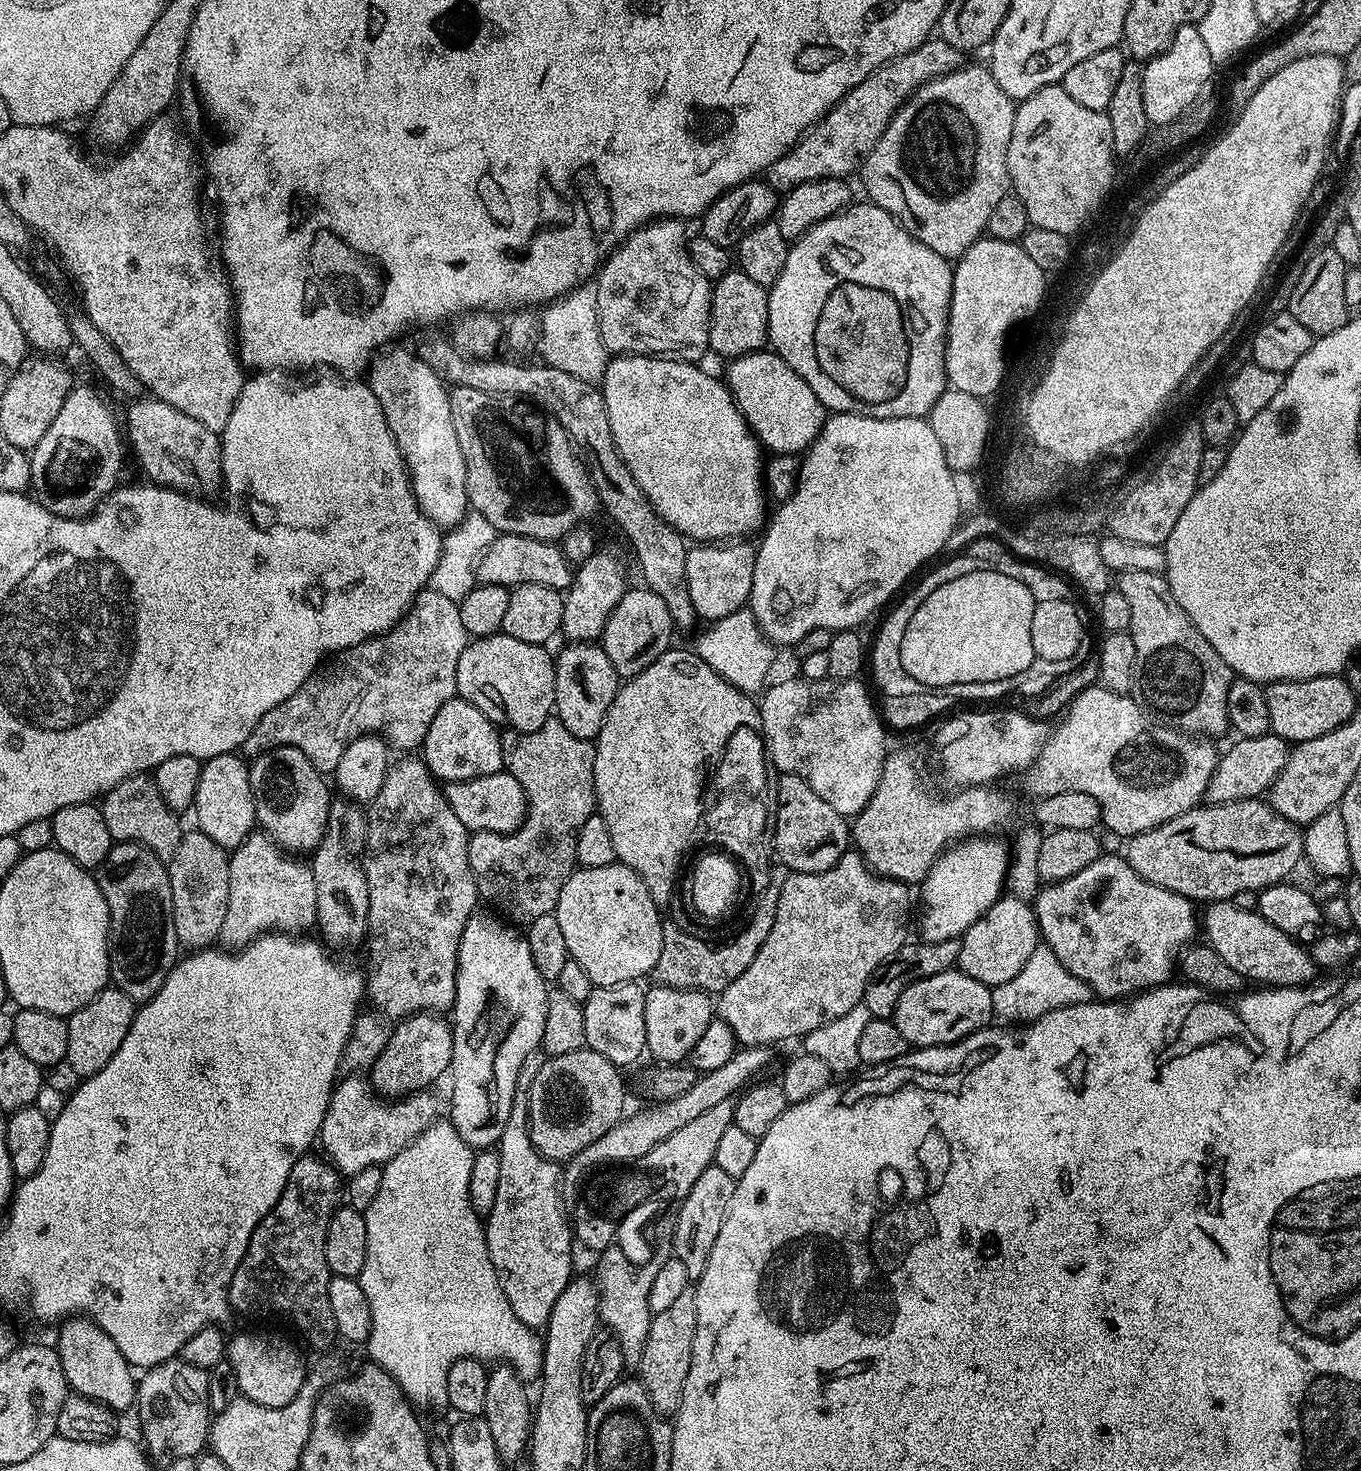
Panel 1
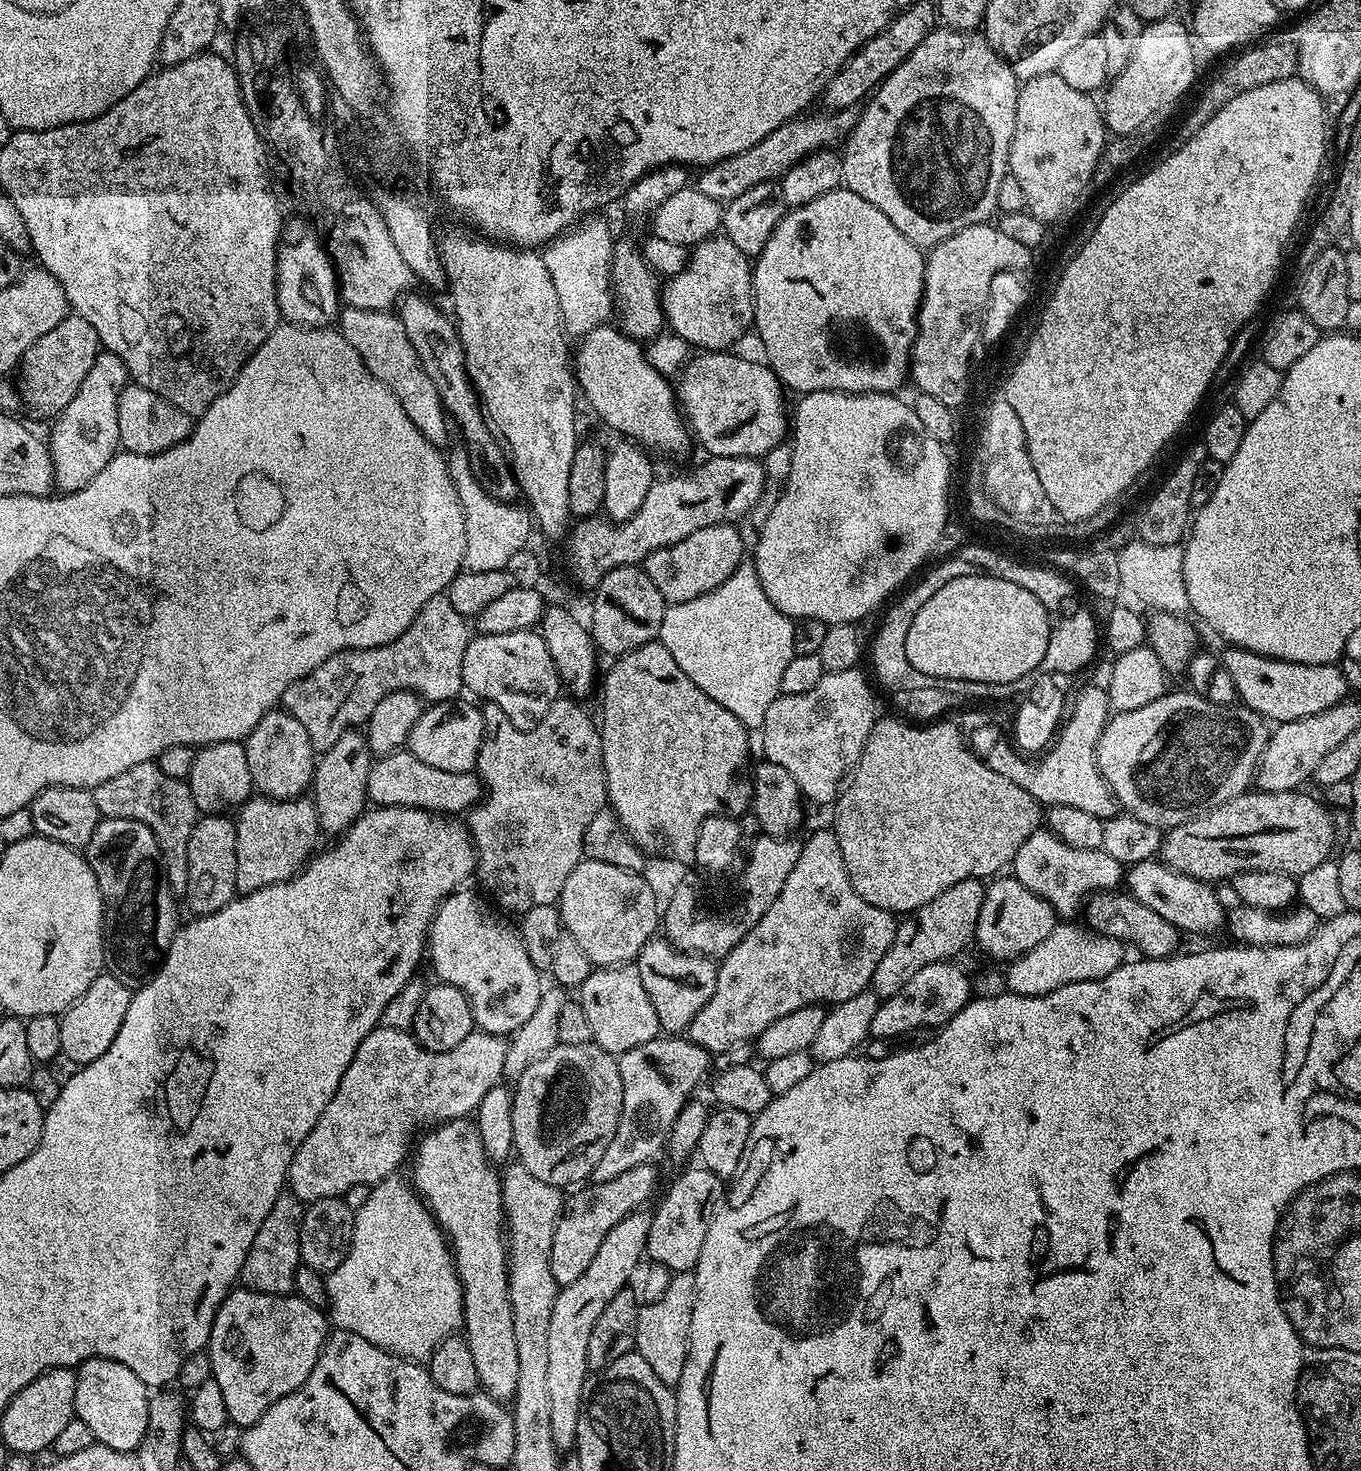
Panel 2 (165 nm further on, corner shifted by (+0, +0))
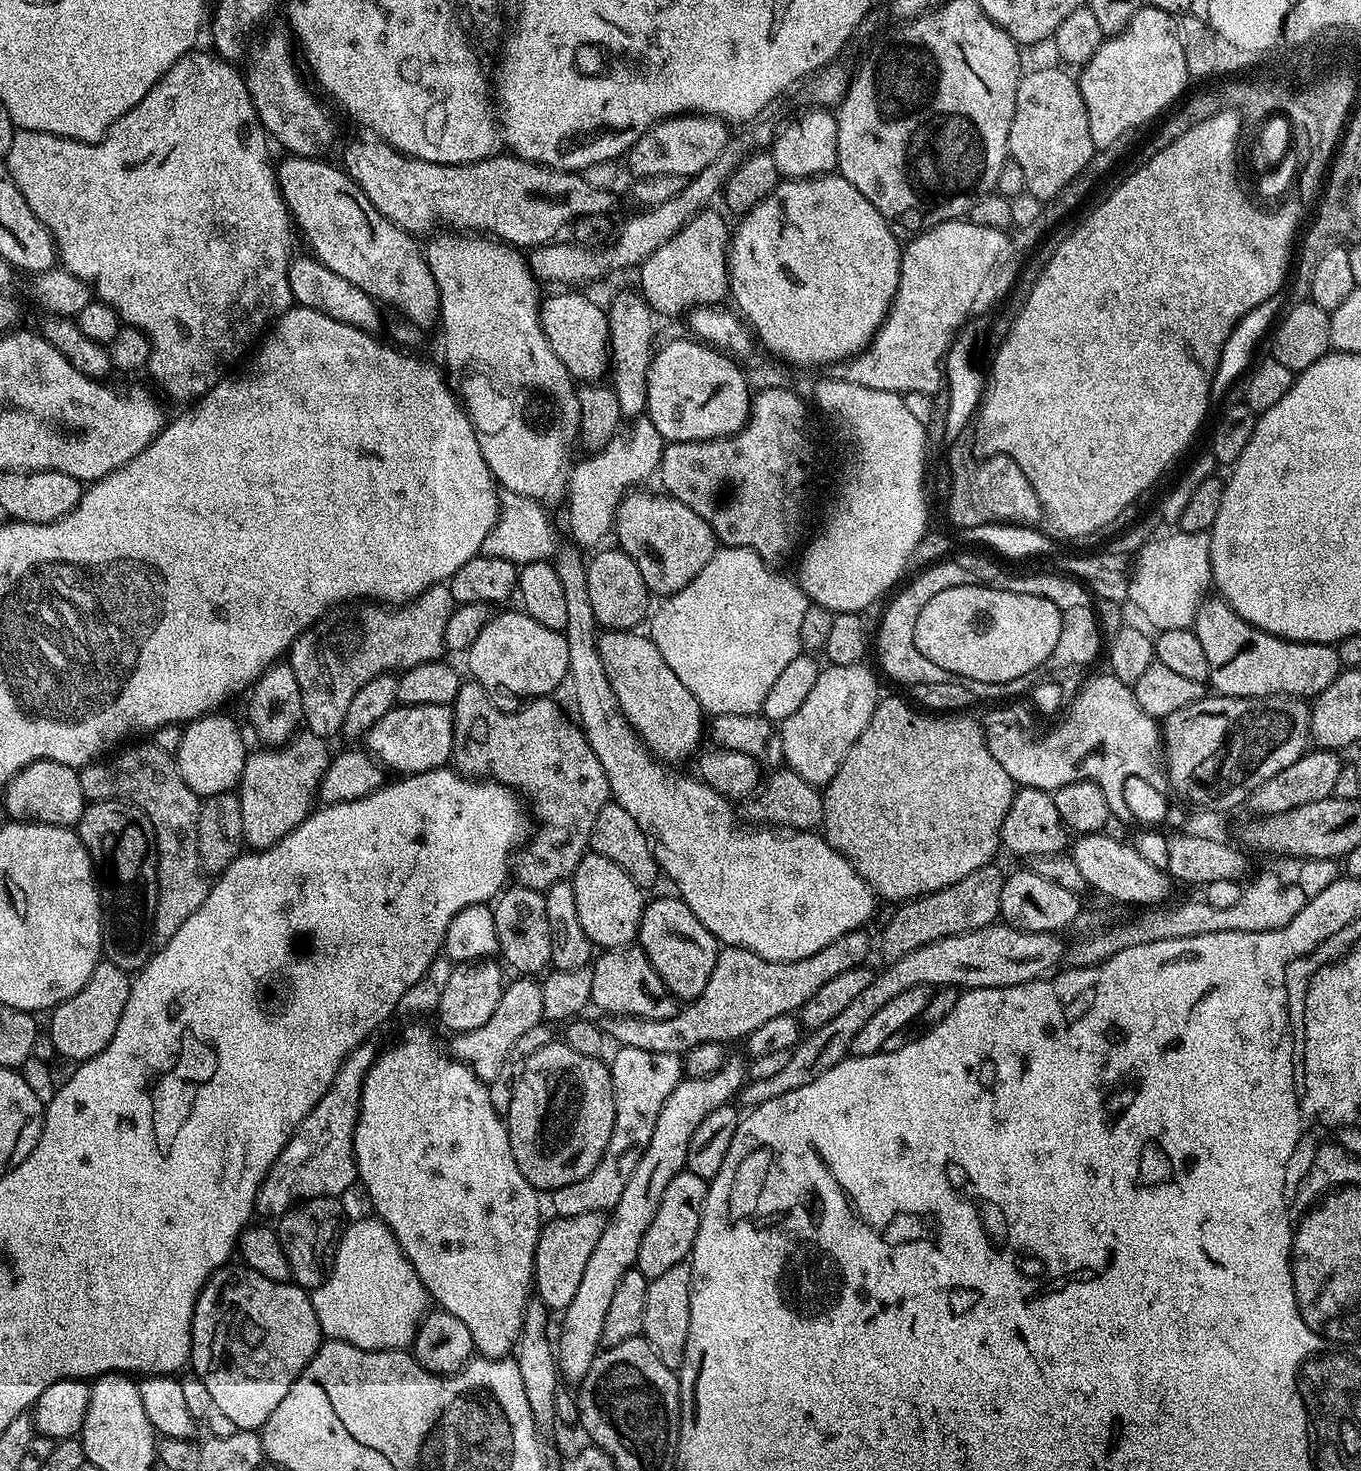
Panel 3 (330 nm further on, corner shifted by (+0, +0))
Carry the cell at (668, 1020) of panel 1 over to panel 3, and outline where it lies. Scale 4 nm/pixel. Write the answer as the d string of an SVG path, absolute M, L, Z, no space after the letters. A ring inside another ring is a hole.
M679 895L660 896L657 900L649 899L644 906L640 919L638 947L650 958L654 970L666 982L677 1000L687 1002L698 998L702 990L706 990L706 982L710 982L710 974L716 965L718 941L715 936L698 922L694 910L686 906Z

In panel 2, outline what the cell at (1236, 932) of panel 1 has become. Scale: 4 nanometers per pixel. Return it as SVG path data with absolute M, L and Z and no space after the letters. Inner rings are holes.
M1153 858L1131 865L1126 872L1126 888L1132 897L1142 902L1142 906L1150 906L1154 914L1166 918L1166 922L1179 928L1181 933L1193 932L1196 936L1204 936L1225 925L1226 911L1218 902L1215 887L1209 881L1169 868L1159 859Z

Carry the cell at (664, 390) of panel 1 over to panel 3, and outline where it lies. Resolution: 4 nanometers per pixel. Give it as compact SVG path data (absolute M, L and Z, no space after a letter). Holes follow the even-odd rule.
M560 290L557 296L552 296L540 305L540 320L543 330L550 342L550 350L566 366L566 370L576 382L600 382L605 379L610 368L608 358L608 314L603 307L599 308L588 296L579 296L576 290Z

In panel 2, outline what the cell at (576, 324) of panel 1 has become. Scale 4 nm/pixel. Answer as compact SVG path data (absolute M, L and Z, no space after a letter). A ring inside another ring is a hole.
M589 217L581 225L568 229L563 235L549 241L542 252L546 268L554 284L554 290L557 291L559 312L563 318L564 330L569 337L582 338L598 325L607 323L611 319L610 314L613 315L614 312L614 296L611 291L611 265L615 243L614 239L612 240L609 224L598 217Z

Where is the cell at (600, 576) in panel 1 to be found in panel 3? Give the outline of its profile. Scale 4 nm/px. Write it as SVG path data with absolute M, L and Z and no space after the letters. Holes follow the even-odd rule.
M639 291L620 292L612 300L612 305L607 305L608 314L608 358L610 361L610 387L618 398L621 417L636 418L641 415L648 407L648 367L654 355L654 343L652 344L652 335L656 328L652 325L654 313L652 308L644 301L644 297Z

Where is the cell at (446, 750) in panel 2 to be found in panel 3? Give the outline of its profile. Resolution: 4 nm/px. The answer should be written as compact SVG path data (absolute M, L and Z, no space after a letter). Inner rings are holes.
M400 704L397 707L391 708L385 716L378 718L378 722L374 722L374 726L368 732L366 737L367 751L377 760L382 766L385 766L389 771L396 770L398 774L415 774L417 772L429 772L435 768L445 767L452 759L452 747L454 746L454 714L451 707L446 704Z

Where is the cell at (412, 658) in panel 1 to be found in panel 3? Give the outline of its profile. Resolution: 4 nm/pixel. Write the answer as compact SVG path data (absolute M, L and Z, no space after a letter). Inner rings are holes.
M443 583L430 586L407 604L356 607L360 606L340 606L325 612L308 631L296 637L290 649L294 678L298 678L298 690L302 690L303 723L307 731L325 738L340 732L354 694L366 682L445 655L446 622L454 601L447 583Z

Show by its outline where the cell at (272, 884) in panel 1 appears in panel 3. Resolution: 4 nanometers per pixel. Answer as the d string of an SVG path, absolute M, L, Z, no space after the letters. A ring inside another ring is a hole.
M300 730L286 744L264 746L259 749L261 752L249 751L238 785L242 834L249 849L274 846L312 815L318 800L320 779L328 769L328 744L325 737Z

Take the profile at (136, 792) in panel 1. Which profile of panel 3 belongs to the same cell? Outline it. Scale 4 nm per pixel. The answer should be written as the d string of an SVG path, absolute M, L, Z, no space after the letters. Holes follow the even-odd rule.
M150 742L127 748L120 750L125 752L117 751L111 758L101 758L79 769L82 794L88 802L126 800L144 811L146 818L150 818L156 835L158 882L154 901L154 936L157 941L163 942L174 938L182 922L186 922L186 918L190 918L190 914L194 914L194 910L206 902L210 880L200 867L198 854L198 818L202 800L194 790L190 790L190 786L186 786L173 753L158 750L158 746Z

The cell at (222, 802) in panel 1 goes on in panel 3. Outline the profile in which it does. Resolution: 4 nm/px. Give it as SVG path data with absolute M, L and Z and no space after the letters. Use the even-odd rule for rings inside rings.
M209 714L188 721L182 734L182 743L174 753L176 765L186 782L186 786L190 786L190 790L194 790L197 796L201 798L233 791L239 785L240 775L244 769L244 759L249 754L249 749L244 748L244 736L240 733L239 726L230 717L220 715L224 714Z

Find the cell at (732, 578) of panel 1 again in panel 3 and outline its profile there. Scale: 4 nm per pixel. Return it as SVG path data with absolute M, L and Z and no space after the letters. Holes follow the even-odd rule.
M632 490L622 498L616 510L614 540L621 552L625 552L642 570L649 593L663 598L690 586L694 578L714 558L718 541L714 530L690 506L678 502L670 495L655 496L648 490Z

